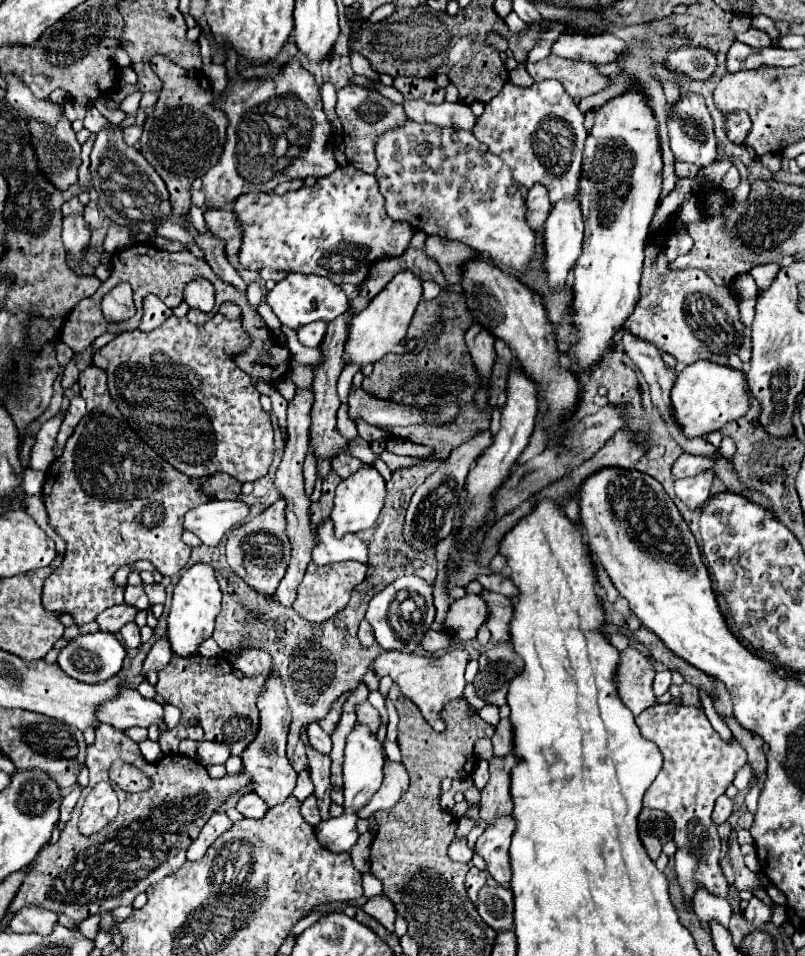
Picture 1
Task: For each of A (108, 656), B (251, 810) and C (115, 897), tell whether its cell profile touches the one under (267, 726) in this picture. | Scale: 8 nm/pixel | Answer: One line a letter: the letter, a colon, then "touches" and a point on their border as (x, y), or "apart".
A: apart
B: touches (261, 798)
C: touches (248, 774)

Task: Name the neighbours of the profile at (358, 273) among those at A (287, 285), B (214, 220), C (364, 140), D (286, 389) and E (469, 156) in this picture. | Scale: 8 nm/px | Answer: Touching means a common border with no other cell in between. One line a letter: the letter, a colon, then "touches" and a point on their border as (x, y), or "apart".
A: touches (317, 275)
B: touches (240, 229)
C: touches (360, 169)
D: apart
E: touches (385, 210)

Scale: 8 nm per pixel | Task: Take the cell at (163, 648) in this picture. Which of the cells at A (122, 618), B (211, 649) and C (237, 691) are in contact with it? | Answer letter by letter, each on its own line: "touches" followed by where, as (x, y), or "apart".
A: apart
B: apart
C: touches (167, 664)

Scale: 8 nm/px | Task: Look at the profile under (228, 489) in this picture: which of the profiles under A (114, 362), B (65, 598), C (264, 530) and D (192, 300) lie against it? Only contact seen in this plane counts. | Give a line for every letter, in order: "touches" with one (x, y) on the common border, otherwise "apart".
A: touches (228, 474)
B: touches (204, 489)
C: apart
D: apart

